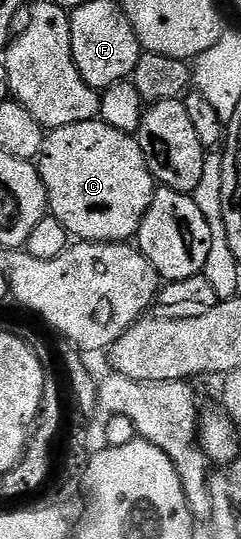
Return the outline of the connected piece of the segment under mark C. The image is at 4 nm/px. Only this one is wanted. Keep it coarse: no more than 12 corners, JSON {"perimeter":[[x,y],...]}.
{"perimeter":[[99,118],[51,129],[50,215],[131,241],[158,187],[139,139]]}

